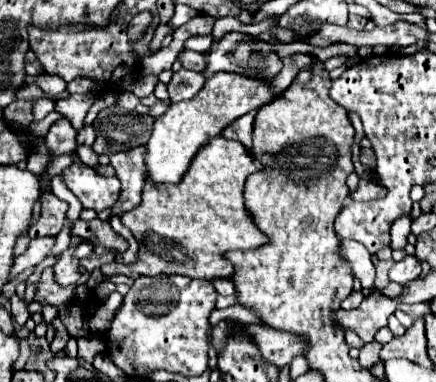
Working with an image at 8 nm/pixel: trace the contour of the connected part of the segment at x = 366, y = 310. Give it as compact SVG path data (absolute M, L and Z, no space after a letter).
M372 292L370 298L368 298L368 304L364 300L364 304L360 304L358 308L354 310L338 310L334 320L336 324L344 326L346 330L352 328L358 332L358 336L364 340L364 342L372 342L374 340L374 334L380 326L386 326L386 318L390 314L390 310L384 306L384 298L382 294L378 292Z

